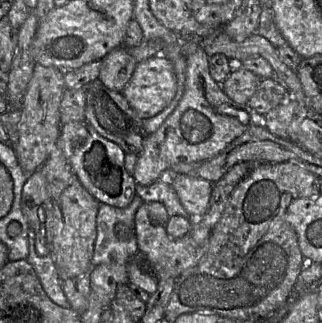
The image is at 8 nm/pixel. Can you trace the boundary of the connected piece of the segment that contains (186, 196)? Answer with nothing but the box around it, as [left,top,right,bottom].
[162,174,214,219]

